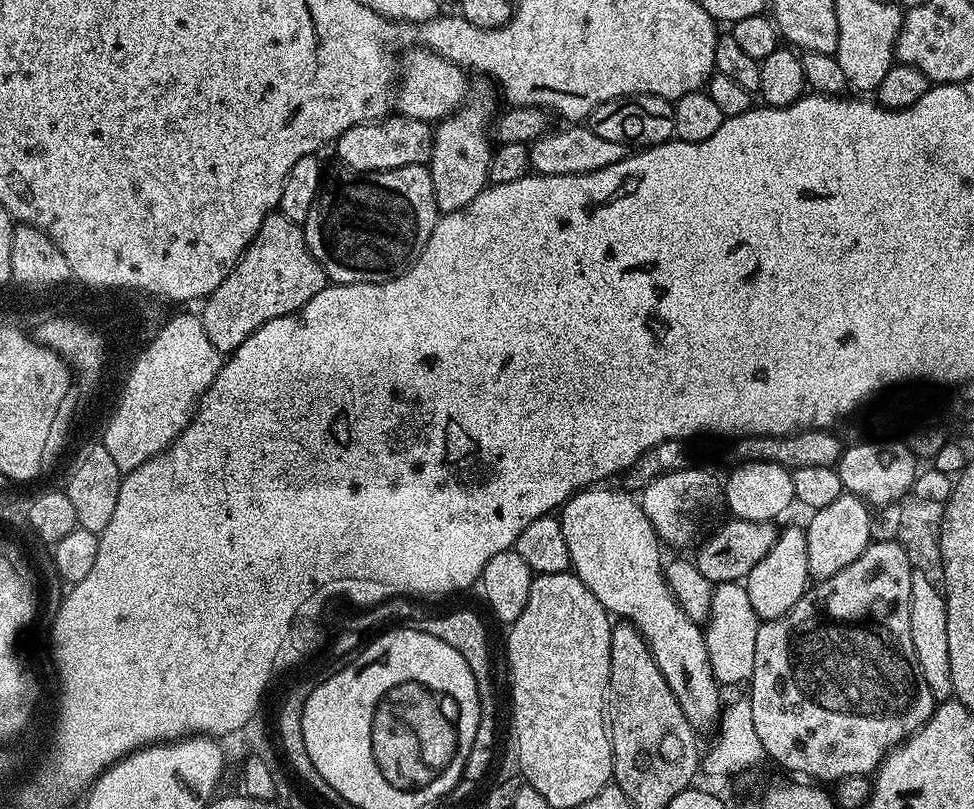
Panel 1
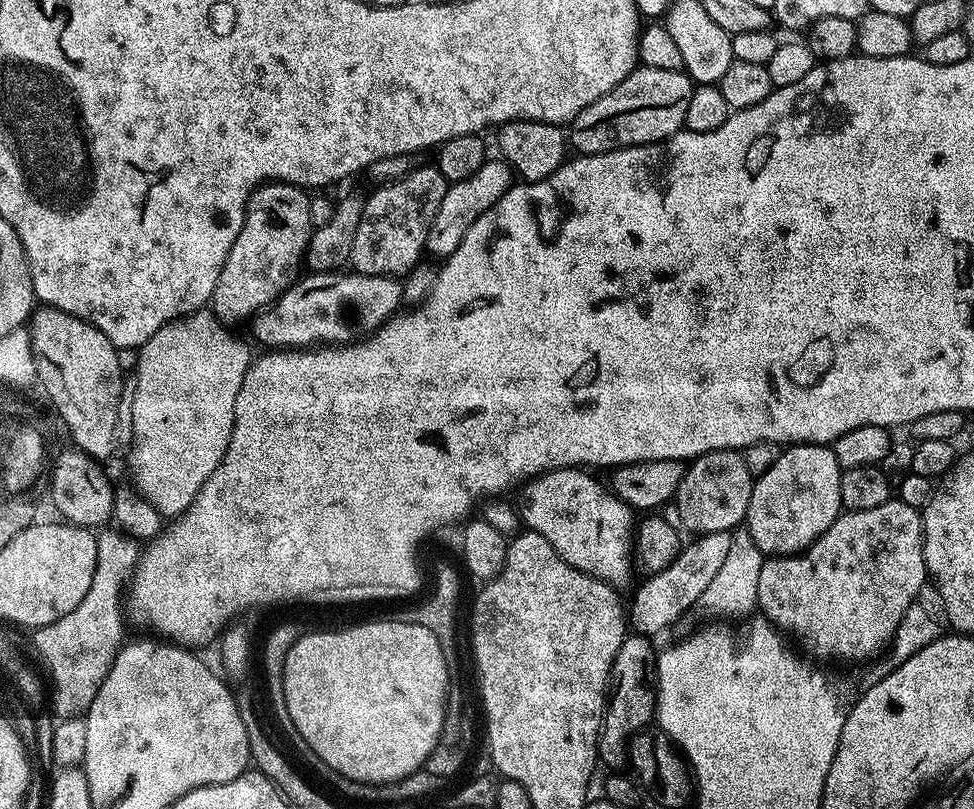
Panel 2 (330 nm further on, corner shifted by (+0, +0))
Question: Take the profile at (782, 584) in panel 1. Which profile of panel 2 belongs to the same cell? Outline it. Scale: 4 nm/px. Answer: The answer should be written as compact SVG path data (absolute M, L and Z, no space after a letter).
M794 444L785 447L780 457L764 473L755 477L746 521L754 542L768 556L790 556L803 552L838 519L842 511L842 469L831 446Z

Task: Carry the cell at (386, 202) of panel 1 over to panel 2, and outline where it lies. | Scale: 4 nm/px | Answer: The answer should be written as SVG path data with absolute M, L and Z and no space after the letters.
M420 166L413 167L408 175L401 180L396 180L392 184L387 184L385 188L375 189L371 194L372 197L367 197L364 200L364 213L358 222L358 230L354 234L354 250L352 251L352 259L350 261L351 267L355 271L366 274L367 276L390 276L393 278L399 277L399 272L408 272L420 260L420 255L423 257L426 252L426 245L428 243L428 231L434 222L434 214L438 214L438 206L442 206L442 194L446 194L449 181L445 180L444 175L440 173L435 166L428 166L428 168L420 168Z

